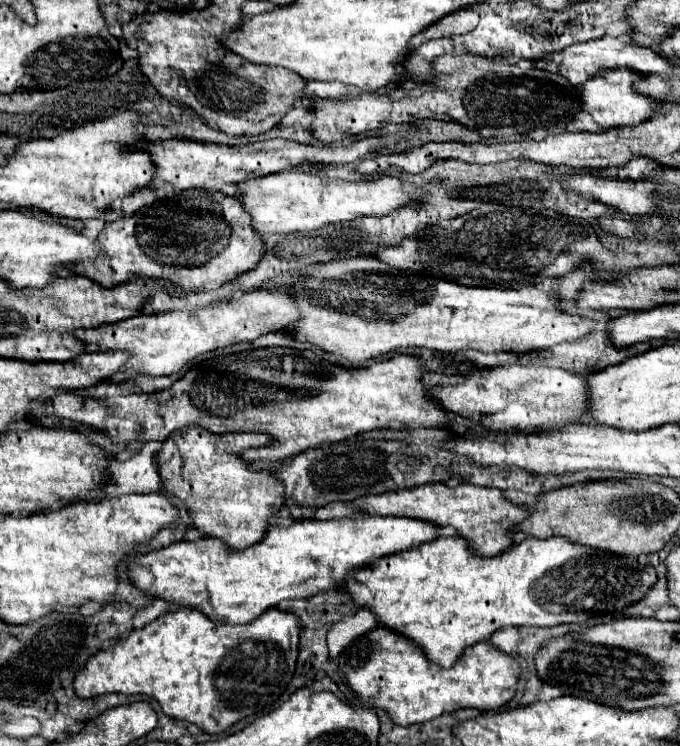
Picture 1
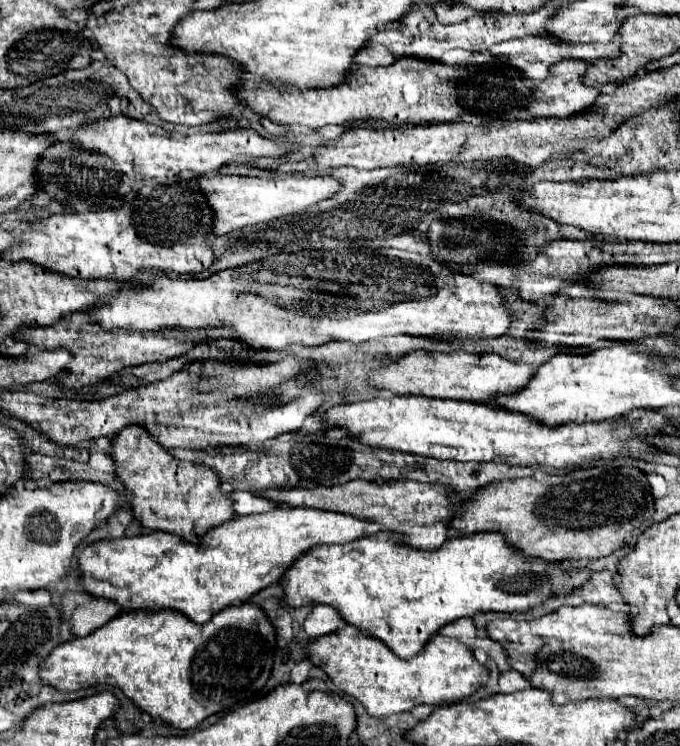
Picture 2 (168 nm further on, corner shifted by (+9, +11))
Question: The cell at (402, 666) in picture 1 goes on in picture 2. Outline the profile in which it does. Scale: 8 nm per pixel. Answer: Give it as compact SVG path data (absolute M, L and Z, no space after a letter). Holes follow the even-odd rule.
M345 625L329 635L309 639L303 651L315 667L321 667L343 693L355 697L375 719L403 713L423 703L457 703L489 681L485 665L473 657L473 651L461 641L443 635L433 635L417 657L399 659L381 641Z

